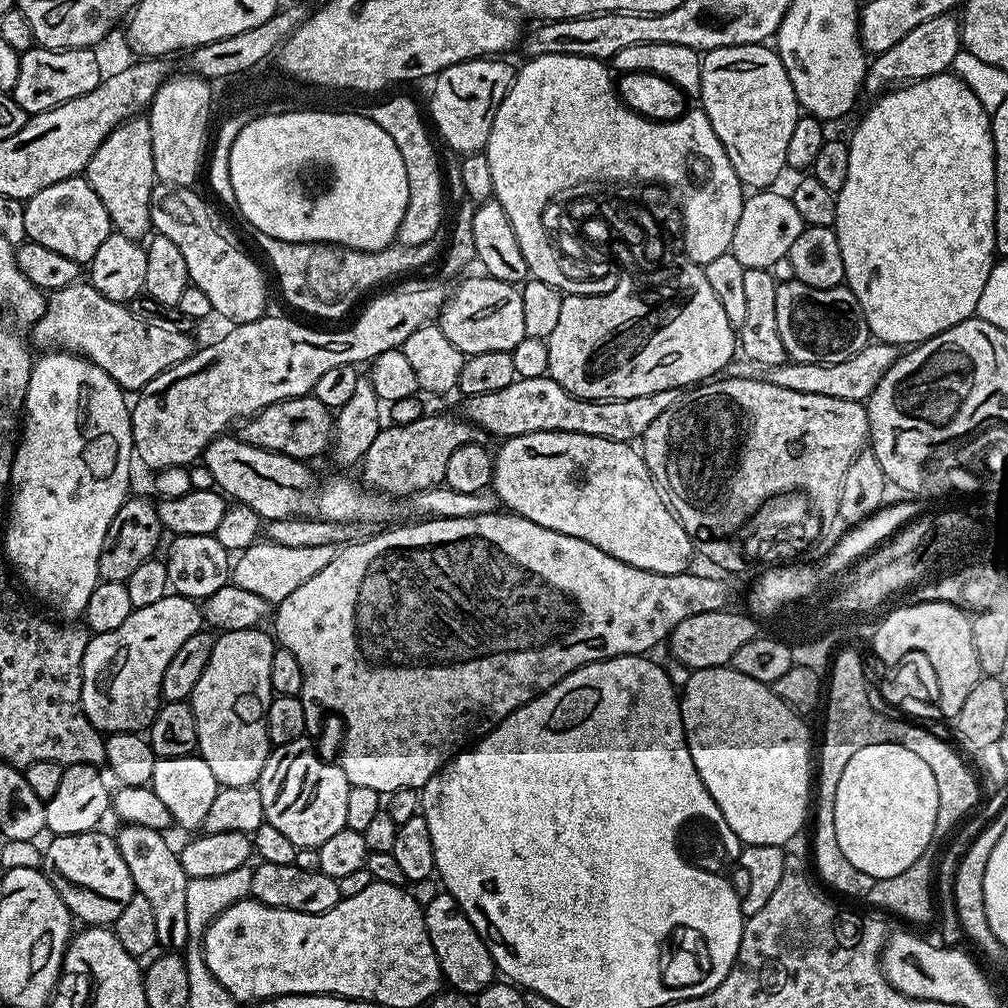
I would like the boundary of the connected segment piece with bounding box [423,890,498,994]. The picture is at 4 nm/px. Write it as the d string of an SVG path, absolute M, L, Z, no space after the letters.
M441 890L434 902L423 905L423 910L426 930L440 963L440 975L447 987L457 992L478 994L486 986L490 986L498 976L494 958L454 897Z

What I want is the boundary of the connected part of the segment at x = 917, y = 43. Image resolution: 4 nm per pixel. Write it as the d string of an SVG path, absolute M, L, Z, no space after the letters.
M949 14L930 18L930 22L922 22L922 26L914 26L914 30L910 30L910 34L902 38L902 42L890 46L890 50L879 53L864 73L863 91L883 94L893 86L914 80L925 80L937 76L940 72L949 71L954 58L962 51L960 20L954 17L955 15Z

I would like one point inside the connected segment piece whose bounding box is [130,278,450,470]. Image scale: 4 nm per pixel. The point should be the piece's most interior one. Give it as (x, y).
(176, 415)

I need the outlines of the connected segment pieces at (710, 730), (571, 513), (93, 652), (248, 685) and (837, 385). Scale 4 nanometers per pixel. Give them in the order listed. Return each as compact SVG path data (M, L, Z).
M725 666L723 668L697 668L688 677L688 681L682 685L682 695L679 697L680 713L682 714L682 726L686 734L686 742L690 750L690 758L694 758L694 766L716 805L722 810L722 818L726 818L726 826L734 830L741 845L747 846L781 846L787 845L787 840L792 840L800 832L804 819L810 816L810 789L814 784L814 744L808 741L808 728L803 724L801 713L795 712L782 698L772 693L771 687L754 678L746 678L737 668Z
M535 432L534 434L509 436L501 444L504 445L498 450L495 449L494 452L491 487L494 489L494 495L497 501L509 513L526 518L530 522L538 522L538 526L546 526L546 530L554 530L558 534L566 534L570 538L582 538L586 542L590 542L590 546L598 546L598 550L602 550L622 562L626 562L630 566L641 568L647 572L653 572L654 574L674 574L676 576L679 572L689 571L691 564L688 563L692 560L694 542L686 534L684 527L680 525L680 519L668 507L668 501L664 499L663 492L660 491L660 487L654 482L654 478L646 466L643 455L637 449L635 452L632 449L635 447L631 443L623 444L622 442L614 442L610 438L590 438L590 434Z
M169 594L151 606L133 610L118 630L95 633L82 658L82 715L104 734L143 733L160 709L162 674L170 658L201 628L201 605L188 596Z
M254 627L219 633L212 641L210 662L206 662L206 670L202 670L202 678L198 678L198 686L194 686L190 697L194 722L198 722L198 755L204 759L206 766L210 766L217 785L226 788L253 787L259 781L270 751L266 710L274 695L270 686L270 658L277 645L269 633L268 637L260 631L259 627Z
M870 342L862 350L858 350L858 354L846 358L846 362L819 364L818 362L788 360L778 366L762 366L762 362L736 358L728 365L726 372L729 376L770 382L774 386L782 386L782 390L798 390L798 394L822 394L826 398L864 402L874 390L874 386L878 386L878 382L886 374L886 370L890 370L897 355L897 345Z

